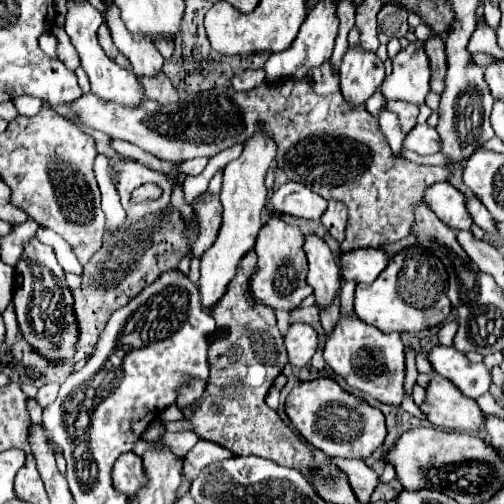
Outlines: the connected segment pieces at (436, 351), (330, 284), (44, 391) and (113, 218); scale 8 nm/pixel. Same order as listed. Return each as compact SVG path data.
M435 346L429 352L433 370L449 378L467 398L477 400L491 386L491 374L483 362L475 364L453 346Z
M315 232L305 234L303 250L309 260L307 282L315 290L313 294L317 296L317 306L325 306L327 302L333 300L339 288L339 268L335 256L331 254L327 242Z
M53 382L53 384L45 384L39 388L39 394L37 394L37 402L41 406L47 406L51 404L55 398L57 398L57 392L59 392L59 384Z
M101 154L95 160L95 174L97 174L99 188L101 188L101 204L103 204L103 212L107 216L107 228L111 232L115 232L125 224L125 210L119 202L115 182L111 180L109 160L105 160L105 156L101 156Z

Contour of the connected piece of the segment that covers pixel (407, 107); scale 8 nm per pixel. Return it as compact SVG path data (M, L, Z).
M389 100L389 102L387 102L387 108L393 110L393 112L399 116L399 122L401 122L401 128L403 128L405 134L413 130L413 126L417 124L417 114L419 114L419 106L417 106L417 104L393 102L393 100Z

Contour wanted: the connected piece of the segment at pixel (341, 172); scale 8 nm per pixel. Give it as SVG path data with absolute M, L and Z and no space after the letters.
M331 62L323 64L321 68L313 68L313 72L309 72L305 80L293 80L293 84L263 82L261 86L253 88L253 92L235 92L231 86L225 86L191 94L175 104L163 106L159 102L147 100L137 108L109 104L107 100L101 100L93 94L85 94L73 102L73 110L85 126L101 130L111 138L127 140L143 148L145 152L171 162L193 160L197 156L213 158L217 152L233 144L247 142L257 132L269 134L277 144L275 164L285 172L289 180L305 184L325 200L339 200L347 206L349 220L345 228L345 240L339 244L339 256L355 248L381 248L409 236L413 226L413 204L421 200L423 192L431 184L451 178L451 168L447 166L423 166L413 164L405 158L393 158L393 152L379 130L377 118L369 114L367 108L349 108L349 104L345 104L339 88L339 76L333 70Z

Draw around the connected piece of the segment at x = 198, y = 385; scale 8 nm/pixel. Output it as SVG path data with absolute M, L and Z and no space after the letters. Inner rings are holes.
M189 380L189 384L185 388L181 388L179 392L179 400L177 400L177 406L187 406L187 404L193 404L195 400L201 398L205 390L205 380Z

